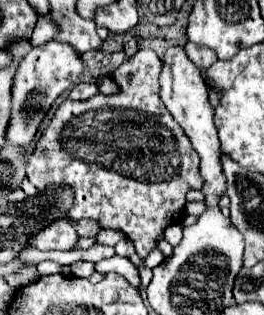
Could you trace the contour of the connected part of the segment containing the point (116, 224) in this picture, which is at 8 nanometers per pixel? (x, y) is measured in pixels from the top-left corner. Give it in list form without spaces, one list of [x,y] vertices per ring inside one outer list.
[[[151,49],[137,51],[113,73],[119,87],[115,93],[117,99],[113,99],[113,95],[95,95],[87,101],[65,99],[59,105],[55,117],[29,157],[27,179],[39,191],[45,191],[49,185],[69,185],[73,191],[73,205],[65,211],[67,219],[89,219],[97,221],[101,229],[117,229],[135,245],[137,255],[147,257],[163,239],[163,231],[181,221],[187,201],[185,195],[191,189],[203,187],[199,155],[159,97],[157,73],[161,73],[161,59]]]

